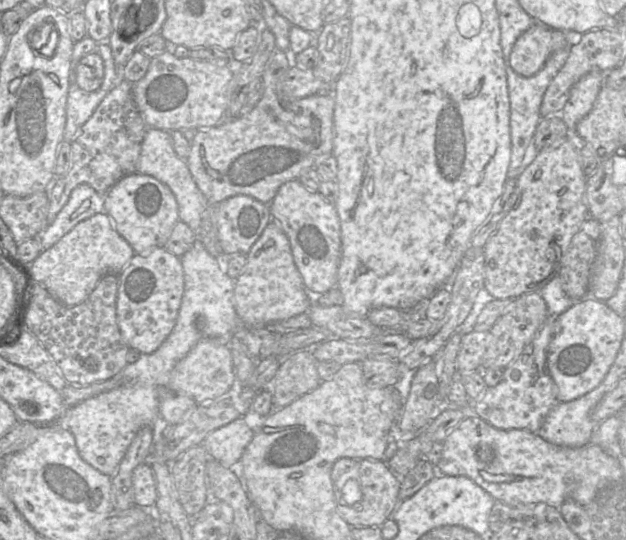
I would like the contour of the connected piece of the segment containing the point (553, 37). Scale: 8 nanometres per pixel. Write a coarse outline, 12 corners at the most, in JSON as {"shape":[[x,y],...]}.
{"shape":[[535,23],[513,45],[510,65],[531,77],[577,37]]}

